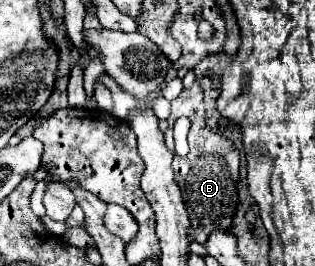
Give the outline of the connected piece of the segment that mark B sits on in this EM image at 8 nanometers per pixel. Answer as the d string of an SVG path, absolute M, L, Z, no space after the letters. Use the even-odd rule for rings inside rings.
M193 83L189 89L183 89L181 95L173 101L169 115L169 129L165 131L165 143L173 151L173 123L177 117L187 115L191 121L189 129L189 153L185 157L173 157L175 181L181 187L191 227L189 239L197 243L205 243L209 233L215 229L229 229L229 217L237 207L237 179L239 179L239 151L235 145L213 133L205 123L205 105L203 105L203 89L199 83Z

